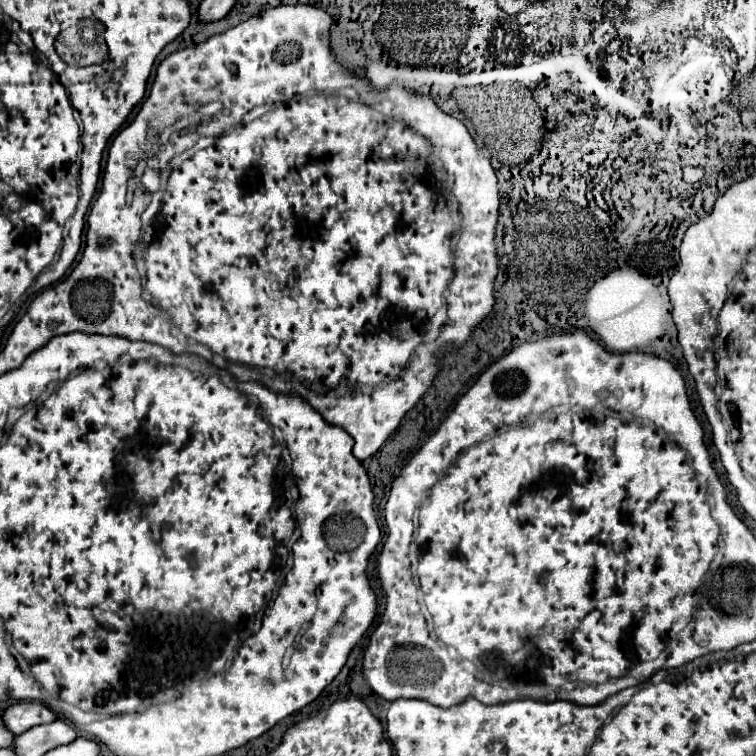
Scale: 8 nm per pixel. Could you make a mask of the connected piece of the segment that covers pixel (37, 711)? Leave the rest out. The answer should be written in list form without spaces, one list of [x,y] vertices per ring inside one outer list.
[[[20,702],[4,710],[4,724],[14,734],[22,734],[40,724],[50,724],[56,718],[58,714],[40,702]]]

